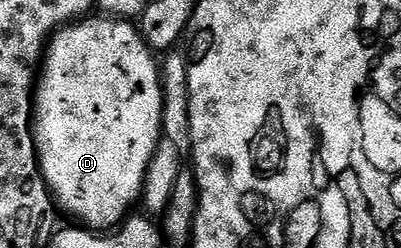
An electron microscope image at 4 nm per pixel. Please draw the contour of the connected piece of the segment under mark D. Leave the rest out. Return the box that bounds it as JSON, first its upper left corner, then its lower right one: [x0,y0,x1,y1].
[33,16,163,232]

